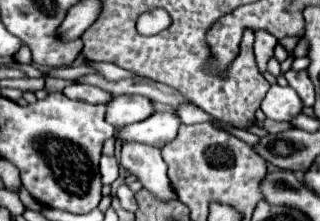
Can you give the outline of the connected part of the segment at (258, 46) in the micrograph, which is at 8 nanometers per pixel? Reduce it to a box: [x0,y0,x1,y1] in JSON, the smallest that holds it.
[254,30,278,72]

